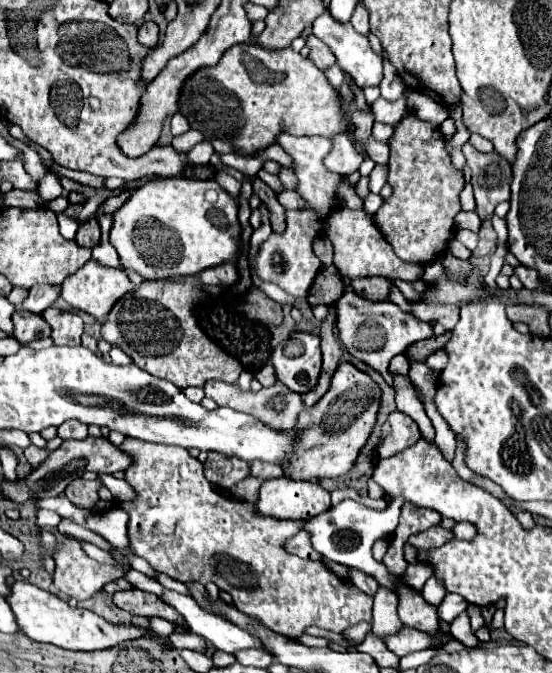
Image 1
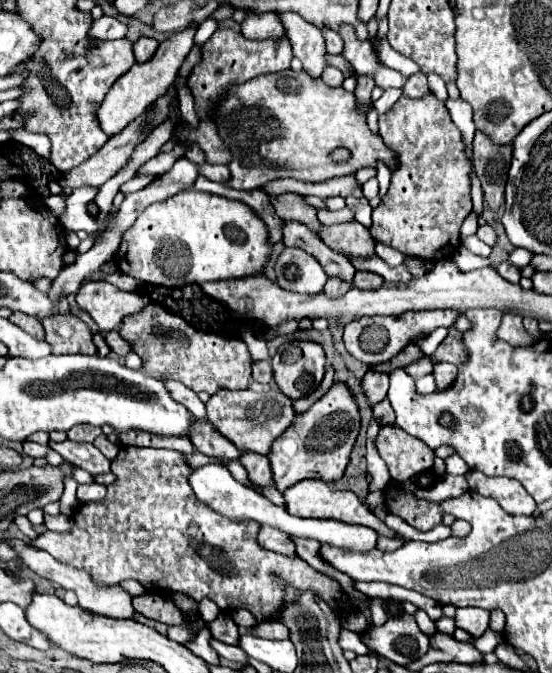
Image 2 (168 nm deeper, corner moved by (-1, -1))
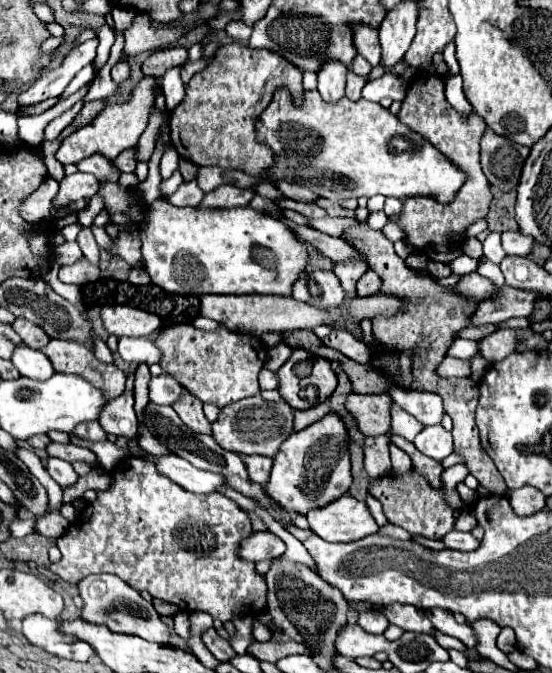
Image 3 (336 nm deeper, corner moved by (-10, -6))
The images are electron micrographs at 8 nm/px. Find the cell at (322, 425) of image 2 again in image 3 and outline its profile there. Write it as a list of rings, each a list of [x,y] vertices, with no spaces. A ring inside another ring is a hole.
[[[330,411],[320,421],[312,423],[302,431],[294,431],[280,447],[274,457],[274,467],[270,481],[266,483],[266,493],[274,497],[288,513],[302,513],[306,509],[326,505],[326,501],[334,501],[348,491],[352,485],[350,473],[350,451],[348,451],[348,429],[342,417]]]

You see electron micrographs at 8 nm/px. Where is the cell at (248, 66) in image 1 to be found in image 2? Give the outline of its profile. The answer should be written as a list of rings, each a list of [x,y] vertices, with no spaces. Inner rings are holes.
[[[303,70],[263,74],[241,86],[235,86],[217,104],[217,112],[213,114],[217,130],[233,154],[233,162],[229,164],[231,178],[227,186],[237,190],[255,190],[279,178],[325,182],[335,176],[355,174],[361,168],[377,168],[377,162],[383,162],[393,172],[397,168],[397,154],[385,146],[379,134],[369,130],[365,118],[365,110],[357,110],[355,94],[347,92],[345,88],[329,88],[323,84],[323,80],[313,80]],[[337,148],[347,148],[351,152],[347,162],[337,162],[331,158],[331,152]]]

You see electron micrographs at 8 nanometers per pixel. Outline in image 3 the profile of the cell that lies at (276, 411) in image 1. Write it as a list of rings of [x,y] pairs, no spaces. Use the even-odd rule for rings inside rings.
[[[260,395],[230,403],[220,409],[218,419],[212,423],[214,439],[230,451],[240,455],[266,455],[274,457],[278,447],[294,431],[294,409],[286,401],[266,401]]]

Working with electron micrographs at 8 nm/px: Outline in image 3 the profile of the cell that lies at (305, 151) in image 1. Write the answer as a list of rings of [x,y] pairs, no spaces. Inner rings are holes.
[[[316,269],[316,271],[306,271],[296,279],[292,287],[292,297],[298,301],[312,303],[320,309],[328,309],[328,307],[342,303],[344,291],[334,271]],[[308,295],[328,295],[328,299],[306,299]]]

